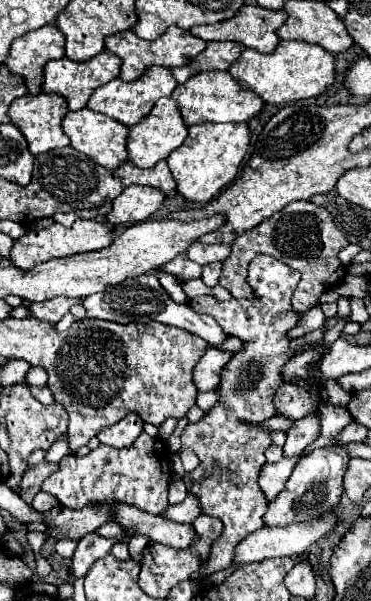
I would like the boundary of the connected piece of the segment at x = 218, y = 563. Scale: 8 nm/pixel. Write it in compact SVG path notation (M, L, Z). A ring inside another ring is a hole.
M261 254L251 260L247 276L247 282L259 294L259 300L219 302L215 296L199 296L191 300L191 308L195 308L195 312L213 316L229 336L245 340L243 350L235 352L229 364L223 368L219 404L215 404L201 422L187 424L181 432L181 444L191 448L201 460L199 468L187 474L183 482L187 484L189 492L199 496L203 512L221 518L225 524L223 536L211 548L207 572L227 568L231 562L231 548L235 548L235 544L247 534L265 526L261 516L267 510L267 498L257 484L257 476L265 464L263 452L271 440L269 434L255 424L275 416L275 408L271 408L271 394L275 394L275 388L279 388L283 382L283 364L297 354L289 348L289 338L285 332L299 320L299 314L291 308L291 296L299 280L301 274L297 270L273 256ZM237 420L245 420L253 426L237 424Z

